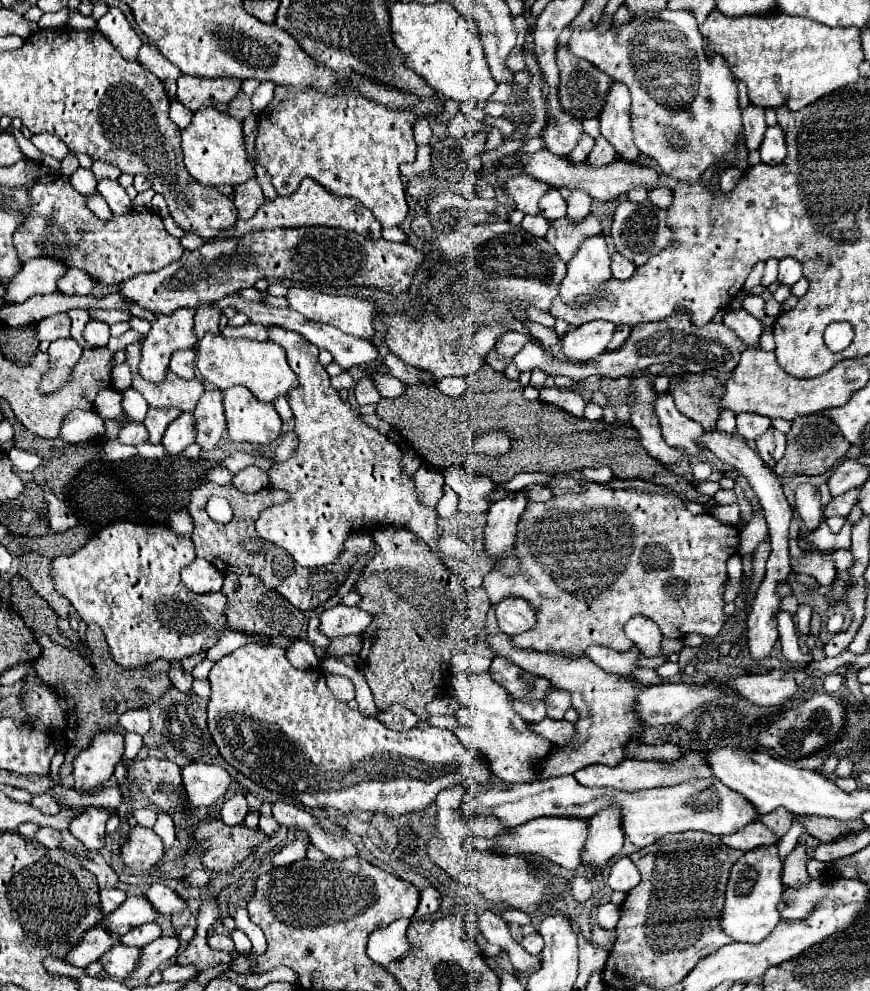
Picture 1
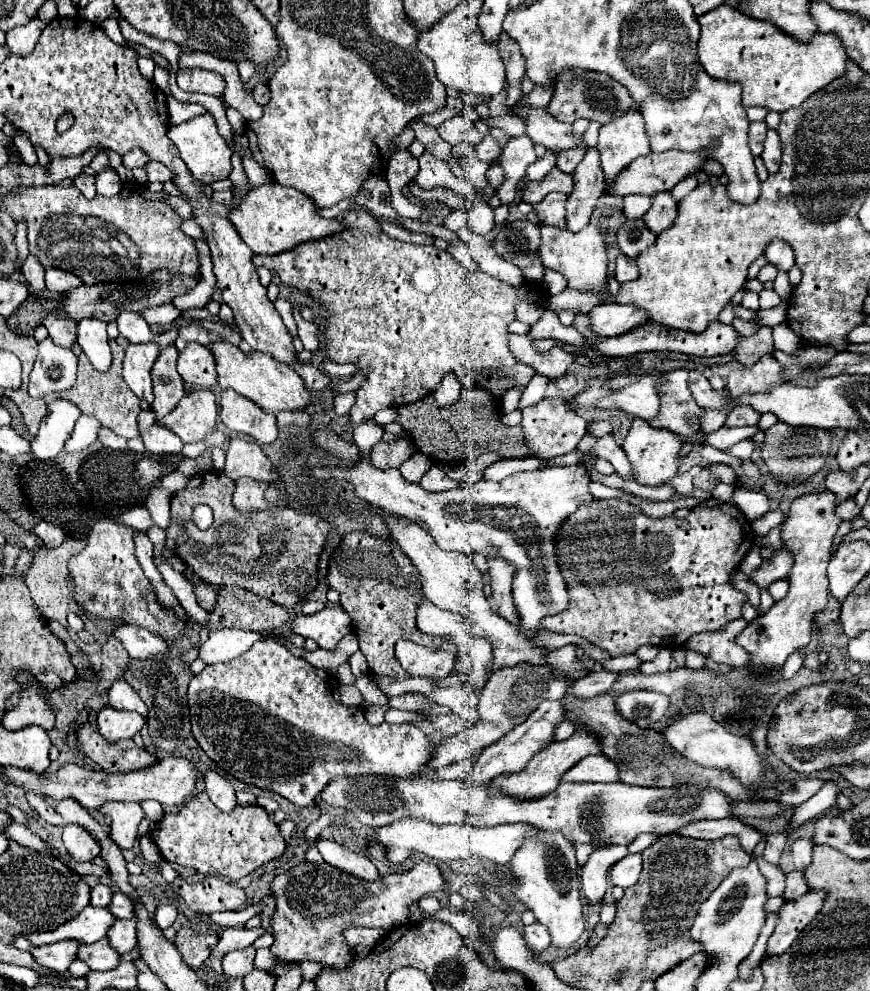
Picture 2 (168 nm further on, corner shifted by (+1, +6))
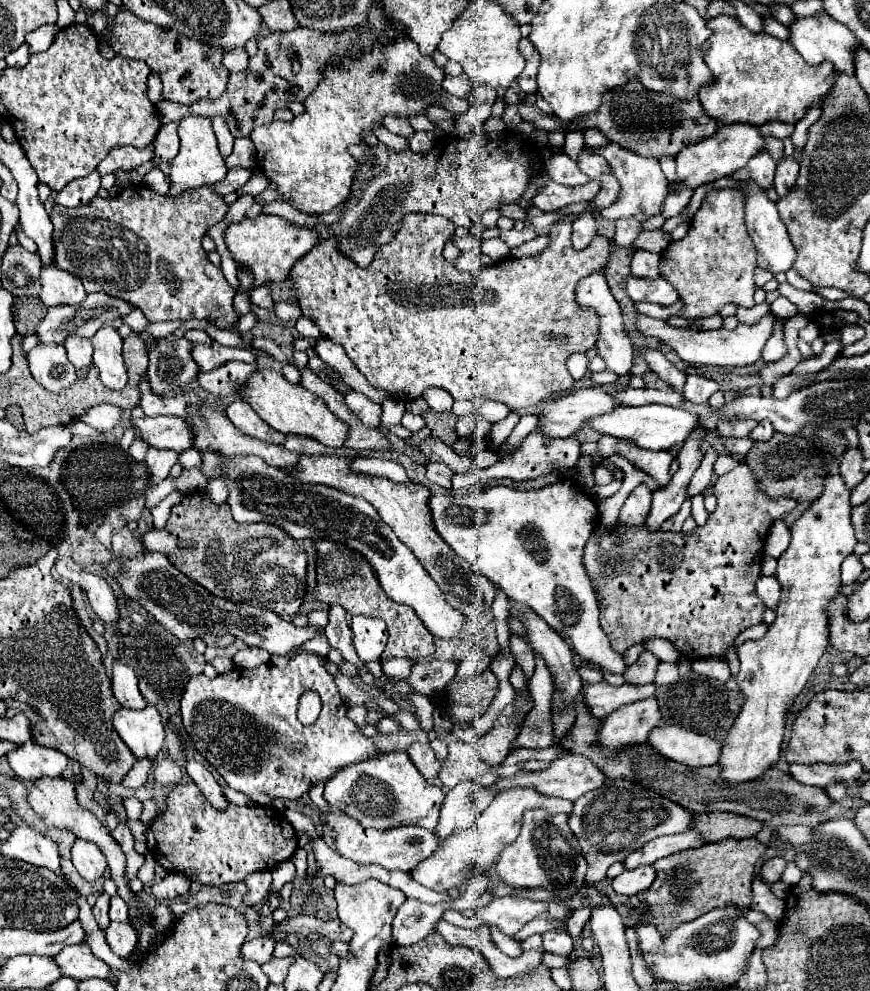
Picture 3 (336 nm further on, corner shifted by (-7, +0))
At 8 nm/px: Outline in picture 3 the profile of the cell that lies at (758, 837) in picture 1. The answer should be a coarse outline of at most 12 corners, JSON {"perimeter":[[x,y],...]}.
{"perimeter":[[697,830],[661,836],[625,858],[635,870],[675,852],[703,846]]}

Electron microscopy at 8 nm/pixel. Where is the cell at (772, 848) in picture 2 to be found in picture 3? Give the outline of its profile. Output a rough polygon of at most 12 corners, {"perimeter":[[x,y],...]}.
{"perimeter":[[779,856],[767,860],[761,878],[767,884],[781,878],[787,862]]}

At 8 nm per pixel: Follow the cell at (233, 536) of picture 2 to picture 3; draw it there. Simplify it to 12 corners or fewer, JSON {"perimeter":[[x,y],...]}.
{"perimeter":[[183,496],[147,552],[211,594],[299,612],[307,556],[273,524]]}

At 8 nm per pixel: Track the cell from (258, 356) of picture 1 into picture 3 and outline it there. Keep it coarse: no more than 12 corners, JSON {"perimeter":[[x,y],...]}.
{"perimeter":[[275,370],[241,398],[277,432],[341,448],[349,424]]}

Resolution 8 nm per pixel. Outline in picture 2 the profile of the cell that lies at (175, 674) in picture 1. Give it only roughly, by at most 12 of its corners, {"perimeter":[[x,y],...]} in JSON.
{"perimeter":[[119,624],[113,636],[131,658],[169,656],[167,642],[145,628]]}

